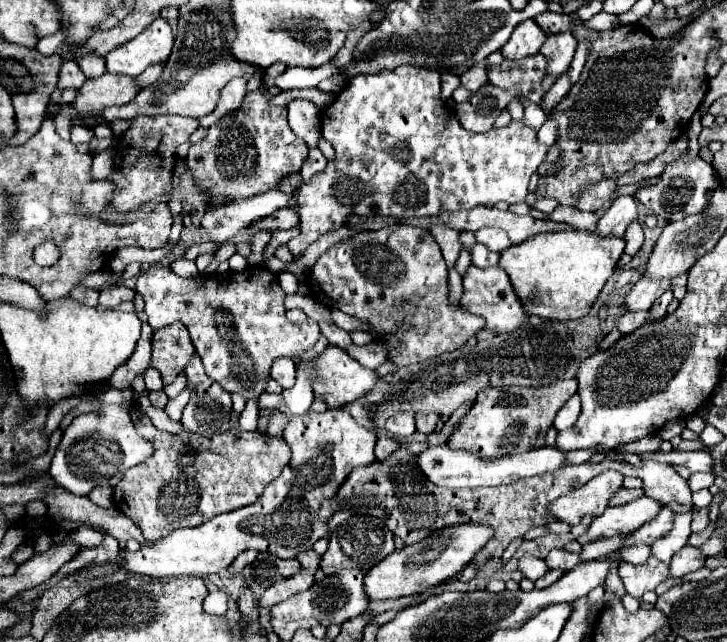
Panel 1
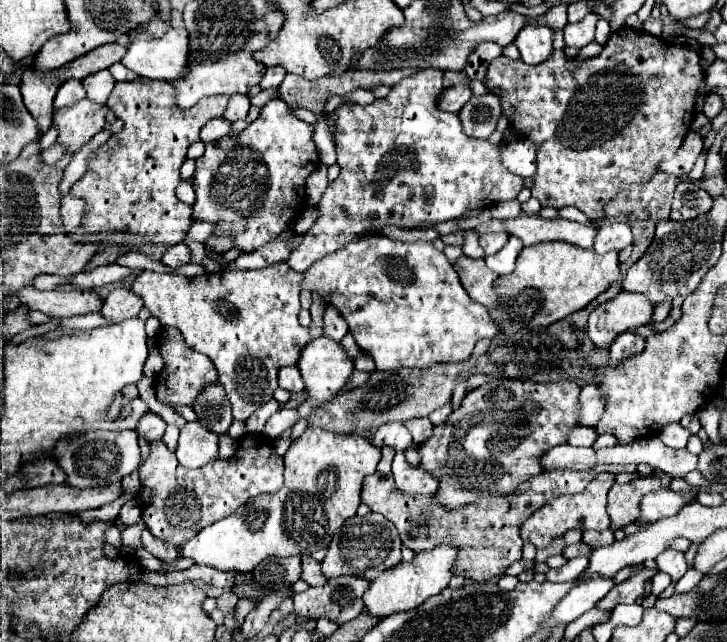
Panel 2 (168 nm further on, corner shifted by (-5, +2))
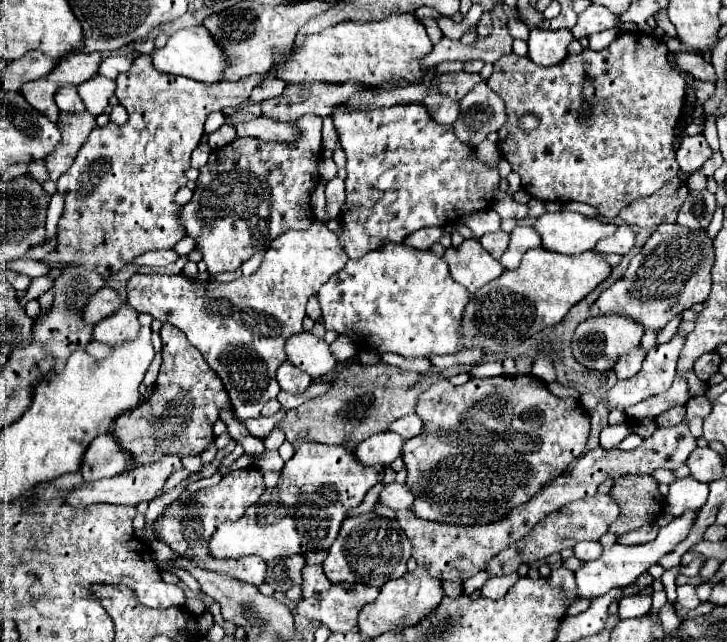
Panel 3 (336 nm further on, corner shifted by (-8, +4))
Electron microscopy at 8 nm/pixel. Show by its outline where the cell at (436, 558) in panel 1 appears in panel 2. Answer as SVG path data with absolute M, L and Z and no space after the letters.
M437 545L435 549L415 553L413 561L401 561L395 567L381 571L381 575L375 581L371 581L369 589L363 593L363 603L369 615L387 617L399 611L409 611L421 605L427 597L437 595L443 587L449 585L449 579L453 577L453 563L459 555L457 551L459 549L453 545Z

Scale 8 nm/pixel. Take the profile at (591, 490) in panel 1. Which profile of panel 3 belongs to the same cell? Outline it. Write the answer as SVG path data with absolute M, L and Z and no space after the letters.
M596 493L592 497L574 501L572 505L564 505L562 509L558 509L558 511L550 513L548 517L544 517L542 521L538 521L526 537L516 541L516 545L506 549L504 553L498 553L486 565L486 573L490 573L492 577L510 575L510 573L516 573L516 569L522 563L528 565L528 563L546 559L552 553L560 553L564 547L574 547L580 541L598 541L608 531L610 523L616 521L616 517L618 517L618 505L612 501L612 497L608 497L608 493Z

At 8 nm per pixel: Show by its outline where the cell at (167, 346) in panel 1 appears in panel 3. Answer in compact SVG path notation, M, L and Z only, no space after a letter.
M164 323L160 329L160 337L162 367L154 385L154 393L148 399L154 415L150 427L146 425L146 421L134 421L134 417L130 417L130 411L128 421L120 421L118 417L112 427L116 441L120 441L120 449L132 455L134 467L152 465L164 455L200 455L214 441L214 421L220 417L222 411L232 409L224 383L204 361L200 351L188 343L184 333L178 327Z

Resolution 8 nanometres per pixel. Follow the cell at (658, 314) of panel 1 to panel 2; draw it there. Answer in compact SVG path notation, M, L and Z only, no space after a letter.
M621 333L613 341L613 347L609 347L609 351L611 351L609 361L617 363L617 361L621 361L625 357L631 357L631 355L639 353L643 349L643 343L645 343L645 339L639 337L639 335L635 335L635 333Z

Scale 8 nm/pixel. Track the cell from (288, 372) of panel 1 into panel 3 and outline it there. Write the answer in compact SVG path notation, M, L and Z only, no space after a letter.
M284 361L276 371L276 381L284 391L288 391L292 395L300 395L308 389L308 385L312 383L312 377L308 377L308 373L294 367L292 363Z

